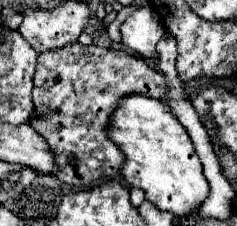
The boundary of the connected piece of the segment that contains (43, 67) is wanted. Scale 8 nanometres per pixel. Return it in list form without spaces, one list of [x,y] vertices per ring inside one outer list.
[[[70,43],[56,51],[46,51],[38,57],[38,67],[34,75],[34,111],[30,117],[30,125],[48,141],[50,149],[56,153],[56,171],[54,175],[68,183],[68,185],[92,185],[100,179],[116,179],[124,165],[124,153],[116,143],[112,143],[110,131],[110,117],[114,115],[116,107],[126,95],[142,93],[148,97],[158,99],[160,103],[168,105],[166,93],[166,77],[154,71],[144,59],[134,57],[126,51],[114,51],[96,45],[80,45]]]

